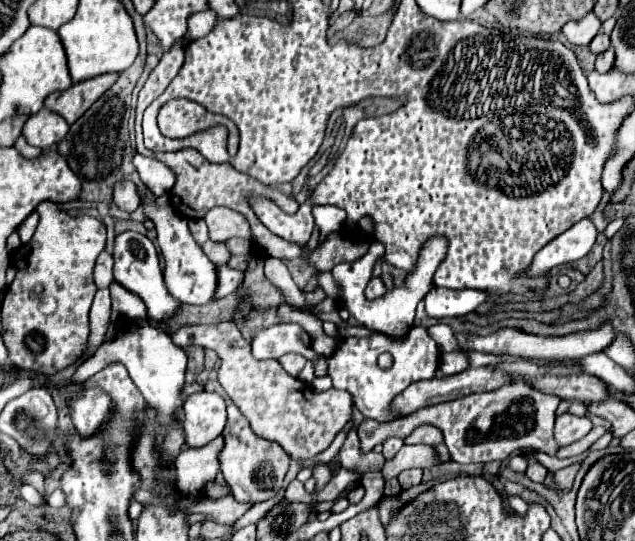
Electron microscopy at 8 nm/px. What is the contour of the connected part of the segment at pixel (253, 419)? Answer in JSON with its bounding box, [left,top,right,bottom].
[172,322,352,460]

